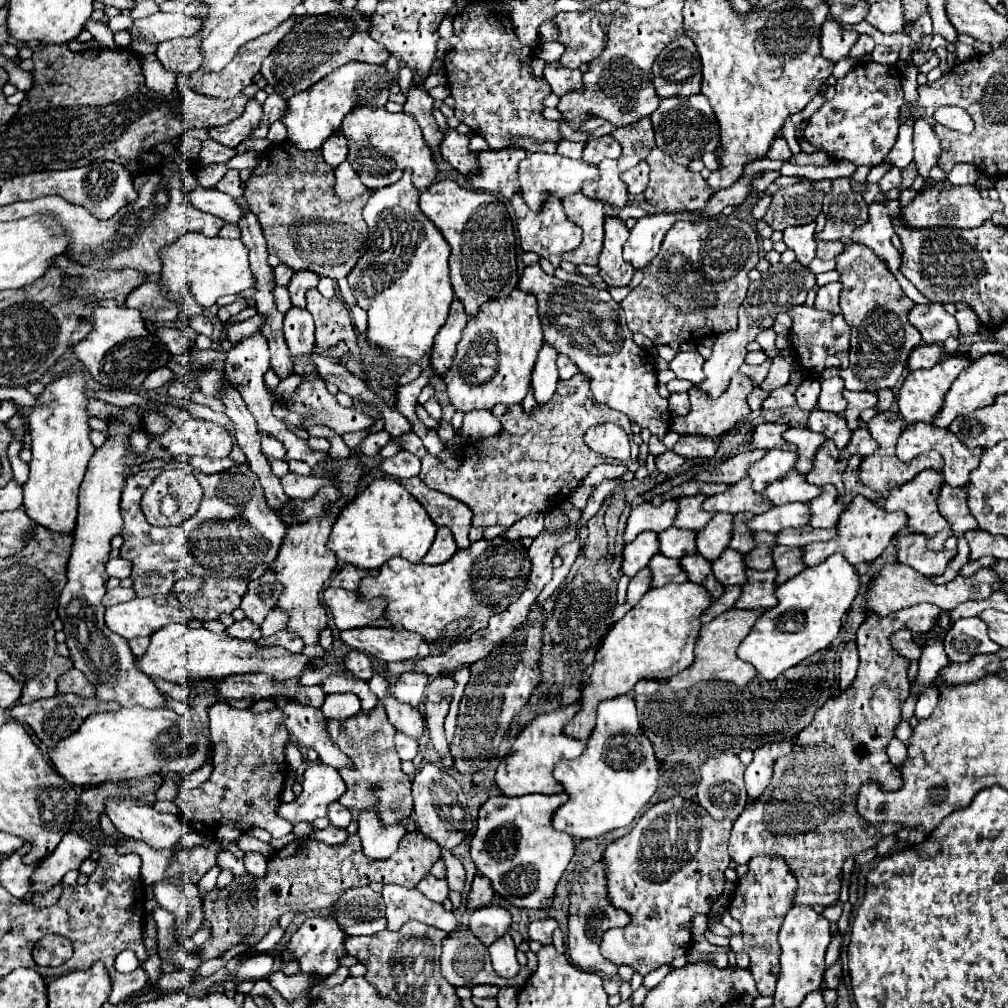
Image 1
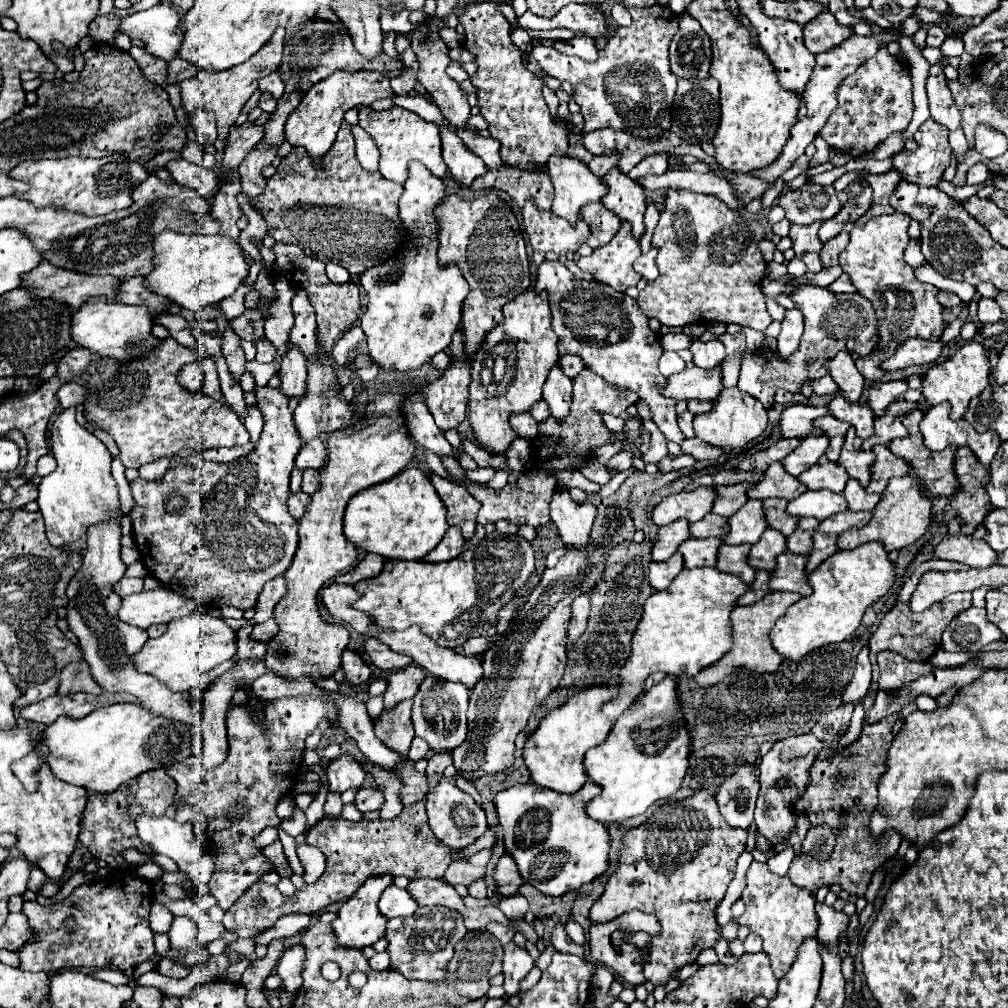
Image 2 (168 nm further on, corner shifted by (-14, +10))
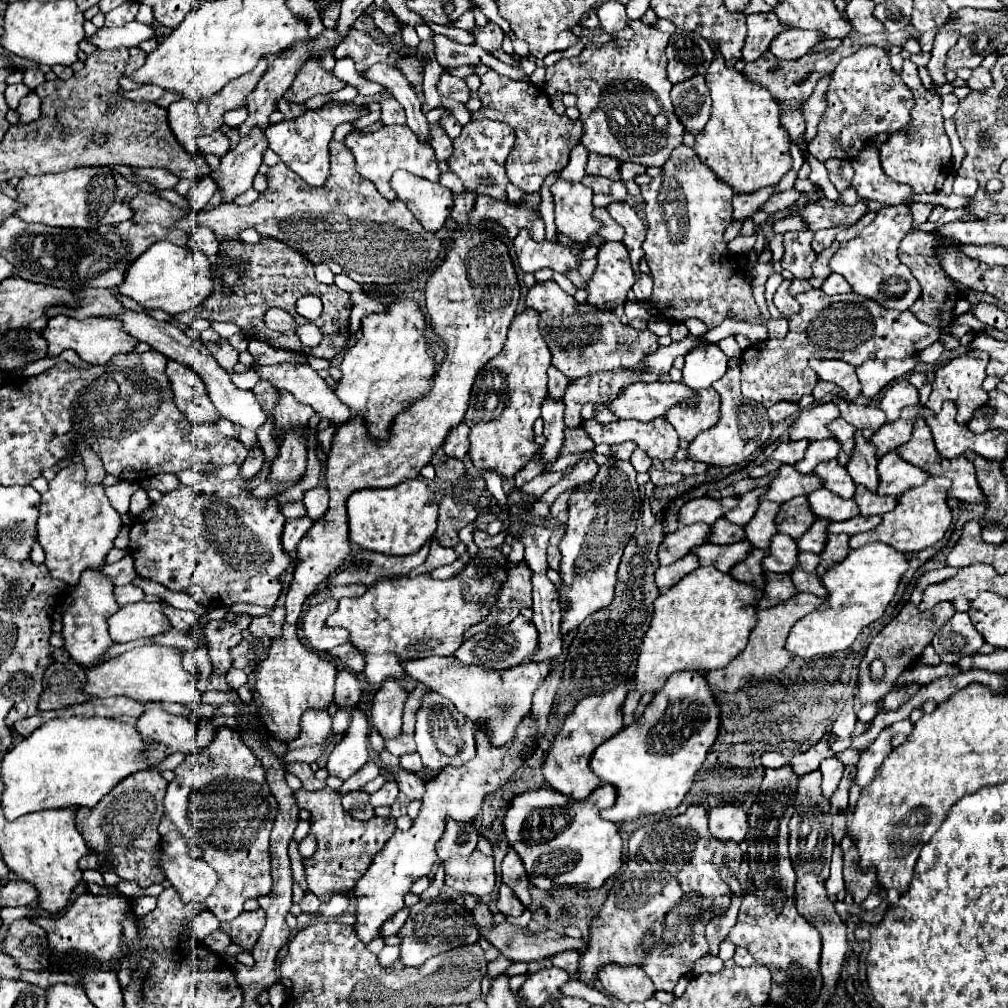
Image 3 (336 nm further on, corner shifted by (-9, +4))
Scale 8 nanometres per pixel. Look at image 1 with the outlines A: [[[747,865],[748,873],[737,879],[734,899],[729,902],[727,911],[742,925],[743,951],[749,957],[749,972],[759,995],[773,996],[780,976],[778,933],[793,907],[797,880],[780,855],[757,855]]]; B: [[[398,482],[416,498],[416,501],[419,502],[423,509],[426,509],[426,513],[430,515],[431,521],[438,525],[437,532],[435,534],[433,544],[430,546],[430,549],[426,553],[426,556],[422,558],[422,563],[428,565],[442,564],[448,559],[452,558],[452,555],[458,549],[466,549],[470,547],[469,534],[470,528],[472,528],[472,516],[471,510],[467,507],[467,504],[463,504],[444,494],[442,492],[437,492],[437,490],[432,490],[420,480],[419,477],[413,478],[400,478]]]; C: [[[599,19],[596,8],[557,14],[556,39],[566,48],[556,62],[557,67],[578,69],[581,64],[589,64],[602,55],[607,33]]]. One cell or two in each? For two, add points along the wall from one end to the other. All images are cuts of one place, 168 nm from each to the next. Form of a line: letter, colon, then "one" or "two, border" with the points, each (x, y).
A: one
B: two, border (439, 526), (444, 525), (450, 531), (458, 548)
C: one

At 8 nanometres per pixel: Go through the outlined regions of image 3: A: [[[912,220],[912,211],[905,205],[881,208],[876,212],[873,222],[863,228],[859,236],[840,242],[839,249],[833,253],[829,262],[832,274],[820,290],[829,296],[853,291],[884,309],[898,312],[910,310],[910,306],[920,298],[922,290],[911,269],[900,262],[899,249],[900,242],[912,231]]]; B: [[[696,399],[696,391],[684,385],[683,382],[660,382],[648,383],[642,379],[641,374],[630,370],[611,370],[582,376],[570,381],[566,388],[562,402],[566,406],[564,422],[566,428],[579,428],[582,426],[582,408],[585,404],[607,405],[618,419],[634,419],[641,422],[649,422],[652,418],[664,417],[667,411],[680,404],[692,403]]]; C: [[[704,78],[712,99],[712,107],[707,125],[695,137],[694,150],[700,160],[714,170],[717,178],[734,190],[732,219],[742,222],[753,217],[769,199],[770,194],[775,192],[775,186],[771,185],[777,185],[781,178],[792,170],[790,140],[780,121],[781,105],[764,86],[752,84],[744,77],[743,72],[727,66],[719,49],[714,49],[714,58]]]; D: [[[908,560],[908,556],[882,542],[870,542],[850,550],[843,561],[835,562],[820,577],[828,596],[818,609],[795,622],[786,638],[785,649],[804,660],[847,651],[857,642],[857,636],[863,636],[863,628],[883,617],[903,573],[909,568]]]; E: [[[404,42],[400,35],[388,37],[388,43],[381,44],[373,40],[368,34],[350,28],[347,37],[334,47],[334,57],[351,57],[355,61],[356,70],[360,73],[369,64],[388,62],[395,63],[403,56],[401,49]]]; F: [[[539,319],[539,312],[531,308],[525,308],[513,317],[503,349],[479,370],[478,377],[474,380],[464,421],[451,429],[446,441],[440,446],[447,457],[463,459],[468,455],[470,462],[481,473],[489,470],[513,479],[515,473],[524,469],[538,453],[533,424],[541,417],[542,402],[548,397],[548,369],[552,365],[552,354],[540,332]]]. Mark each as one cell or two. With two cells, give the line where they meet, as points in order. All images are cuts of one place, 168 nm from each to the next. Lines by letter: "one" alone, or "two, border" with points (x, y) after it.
A: two, border (832, 273), (835, 272), (841, 275), (852, 290)
B: two, border (641, 379), (628, 385), (607, 405)
C: two, border (770, 185), (765, 185), (753, 191), (734, 193)
D: one
E: one
F: two, border (465, 421), (469, 430), (467, 435), (469, 442), (468, 454)

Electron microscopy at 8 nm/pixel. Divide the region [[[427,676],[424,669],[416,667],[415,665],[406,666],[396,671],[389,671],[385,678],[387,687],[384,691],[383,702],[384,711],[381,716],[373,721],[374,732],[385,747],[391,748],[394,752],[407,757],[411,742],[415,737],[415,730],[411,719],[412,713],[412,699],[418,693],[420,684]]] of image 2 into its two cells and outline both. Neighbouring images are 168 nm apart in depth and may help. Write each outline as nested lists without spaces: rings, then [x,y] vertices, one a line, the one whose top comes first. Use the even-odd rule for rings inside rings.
[[[415,665],[389,671],[385,678],[387,687],[383,695],[384,709],[392,710],[404,699],[413,699],[426,676],[427,673],[425,673],[424,669]]]
[[[404,699],[392,710],[384,710],[381,716],[373,721],[374,732],[385,747],[407,757],[415,730],[411,719],[412,699]]]

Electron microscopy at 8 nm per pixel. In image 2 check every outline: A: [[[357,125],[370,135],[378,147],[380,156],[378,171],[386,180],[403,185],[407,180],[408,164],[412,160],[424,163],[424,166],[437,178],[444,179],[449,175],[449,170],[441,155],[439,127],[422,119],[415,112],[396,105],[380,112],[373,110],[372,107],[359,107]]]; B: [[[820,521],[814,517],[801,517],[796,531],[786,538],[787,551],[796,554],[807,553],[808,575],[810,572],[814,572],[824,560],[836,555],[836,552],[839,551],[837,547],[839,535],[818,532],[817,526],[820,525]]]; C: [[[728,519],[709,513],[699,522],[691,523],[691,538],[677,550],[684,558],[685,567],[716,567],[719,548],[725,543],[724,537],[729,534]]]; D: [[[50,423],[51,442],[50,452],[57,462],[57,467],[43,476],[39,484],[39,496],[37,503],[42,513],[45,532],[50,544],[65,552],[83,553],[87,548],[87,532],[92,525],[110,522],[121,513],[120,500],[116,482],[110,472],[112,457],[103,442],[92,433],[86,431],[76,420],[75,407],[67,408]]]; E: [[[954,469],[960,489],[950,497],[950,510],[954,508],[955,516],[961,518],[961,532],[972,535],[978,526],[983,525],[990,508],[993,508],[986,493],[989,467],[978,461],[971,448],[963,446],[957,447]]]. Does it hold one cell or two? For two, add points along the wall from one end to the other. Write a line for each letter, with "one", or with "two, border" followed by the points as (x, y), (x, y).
A: one
B: two, border (816, 531), (812, 535), (812, 548), (808, 555)
C: two, border (691, 537), (707, 537), (723, 537)
D: one
E: one

